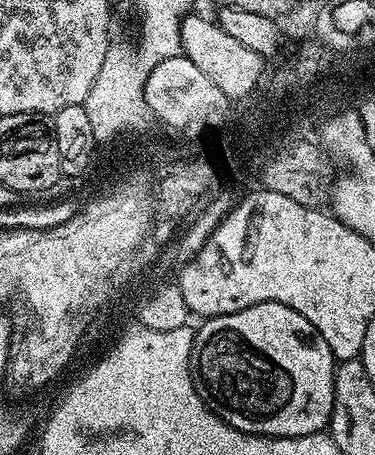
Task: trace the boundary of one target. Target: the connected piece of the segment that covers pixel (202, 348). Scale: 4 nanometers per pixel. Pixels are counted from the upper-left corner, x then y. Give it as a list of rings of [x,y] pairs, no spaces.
[[[261,302],[249,306],[245,310],[237,310],[233,314],[224,316],[212,316],[202,321],[201,328],[194,329],[195,341],[191,347],[191,380],[195,383],[195,392],[203,397],[205,406],[217,414],[229,426],[233,426],[242,432],[248,432],[254,436],[308,436],[314,432],[324,431],[331,423],[331,411],[333,410],[333,382],[335,381],[335,355],[331,348],[321,338],[321,334],[297,310],[285,306],[281,302]]]

